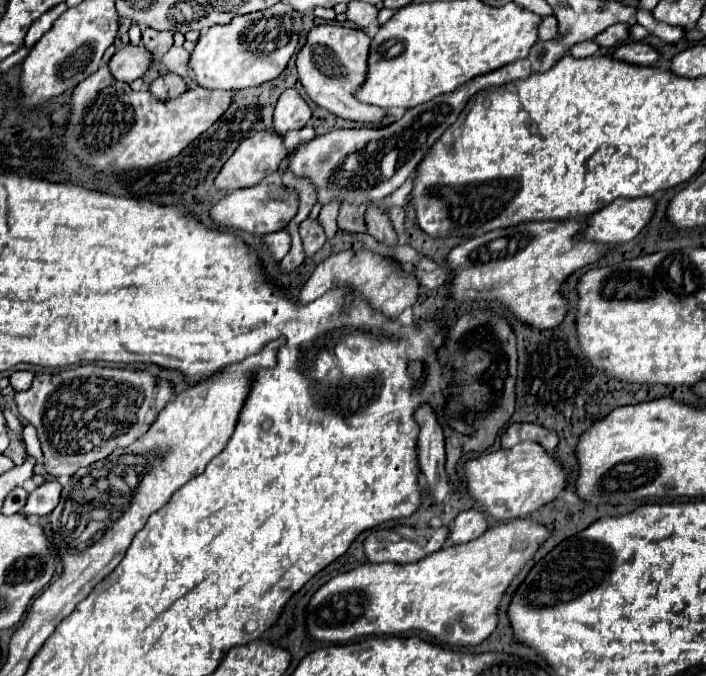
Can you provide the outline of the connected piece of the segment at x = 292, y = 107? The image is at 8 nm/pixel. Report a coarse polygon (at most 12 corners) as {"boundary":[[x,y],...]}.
{"boundary":[[285,90],[277,102],[273,130],[301,130],[313,116],[297,90]]}

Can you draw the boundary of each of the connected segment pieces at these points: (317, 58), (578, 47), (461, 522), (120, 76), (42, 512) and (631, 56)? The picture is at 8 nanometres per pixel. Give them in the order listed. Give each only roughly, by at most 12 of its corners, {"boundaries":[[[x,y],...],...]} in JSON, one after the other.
{"boundaries":[[[321,24],[297,54],[309,98],[339,118],[381,122],[355,98],[369,34]],[[594,40],[573,45],[569,53],[585,58],[598,53],[600,46]],[[481,510],[461,512],[449,544],[479,538],[489,528]],[[129,44],[109,62],[113,78],[129,84],[153,62],[145,46]],[[45,482],[27,496],[31,518],[53,512],[61,496],[59,482]],[[645,42],[617,48],[615,58],[651,66],[659,54]]]}

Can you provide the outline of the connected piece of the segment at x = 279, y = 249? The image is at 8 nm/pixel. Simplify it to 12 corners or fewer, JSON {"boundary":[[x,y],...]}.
{"boundary":[[287,230],[265,236],[273,258],[283,258],[291,248]]}

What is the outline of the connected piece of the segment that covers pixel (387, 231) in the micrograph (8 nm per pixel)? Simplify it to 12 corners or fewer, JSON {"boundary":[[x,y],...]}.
{"boundary":[[369,206],[367,232],[387,244],[397,242],[385,208]]}

